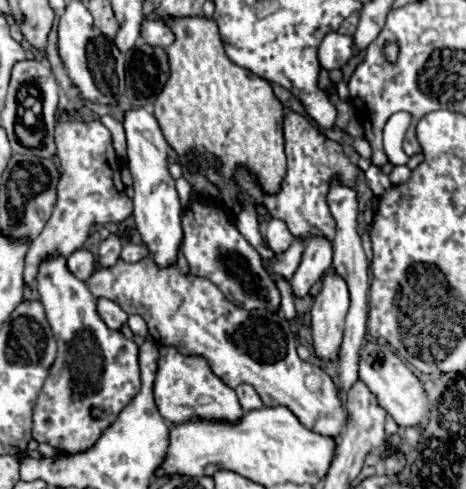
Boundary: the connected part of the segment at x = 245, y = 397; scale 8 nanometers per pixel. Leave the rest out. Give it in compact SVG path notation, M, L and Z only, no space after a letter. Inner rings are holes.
M240 384L240 386L236 388L236 394L238 394L238 402L240 402L240 406L242 406L244 412L248 412L248 410L258 410L258 408L262 406L262 400L258 398L256 390L254 390L250 384Z

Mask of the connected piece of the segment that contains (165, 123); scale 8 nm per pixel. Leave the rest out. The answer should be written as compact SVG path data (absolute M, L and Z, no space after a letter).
M204 16L194 18L176 18L170 20L168 26L176 32L176 42L166 50L172 72L164 92L154 102L154 116L160 122L166 142L188 162L196 162L198 172L204 174L214 186L218 186L220 194L228 196L242 206L240 188L234 180L234 172L238 168L254 174L258 186L266 194L278 194L280 184L286 176L286 156L284 156L284 138L282 138L282 120L284 108L282 102L274 96L270 84L264 78L258 78L250 70L234 64L222 46L218 28L214 20L206 20Z

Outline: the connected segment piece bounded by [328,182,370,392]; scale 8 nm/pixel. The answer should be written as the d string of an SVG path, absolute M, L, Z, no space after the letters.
M334 182L328 194L328 206L336 220L336 238L334 238L334 270L344 278L350 292L350 310L346 316L346 330L344 330L344 342L340 348L340 388L346 392L356 380L358 380L358 350L362 346L364 334L366 334L366 318L368 318L368 260L362 250L360 234L358 234L358 200L356 190Z

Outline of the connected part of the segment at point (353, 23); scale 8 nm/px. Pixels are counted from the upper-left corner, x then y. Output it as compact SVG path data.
M354 12L352 16L348 16L344 22L342 22L342 26L338 28L338 32L340 34L354 34L356 32L356 26L358 26L358 18L360 18L360 14L358 12Z

